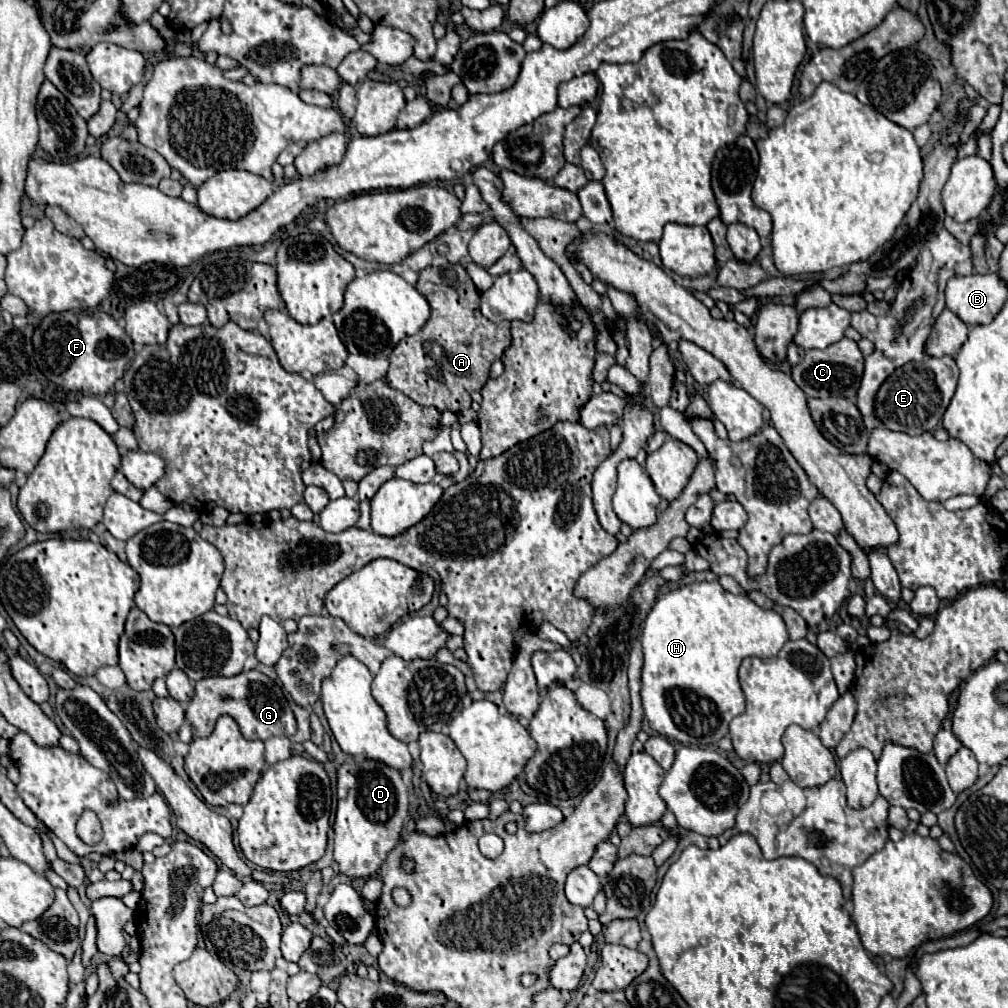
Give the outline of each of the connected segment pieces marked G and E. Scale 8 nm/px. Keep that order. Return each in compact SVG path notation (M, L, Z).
M257 670L241 672L231 678L213 676L195 682L195 694L185 710L185 718L193 726L193 734L207 738L213 732L217 718L223 714L231 716L239 724L239 730L247 740L267 740L271 736L291 736L297 732L297 722L285 694L271 678Z
M951 356L943 358L923 358L921 362L909 362L897 372L893 372L877 390L875 396L875 416L887 430L905 432L917 436L923 432L933 432L941 422L949 400L955 394L959 370Z

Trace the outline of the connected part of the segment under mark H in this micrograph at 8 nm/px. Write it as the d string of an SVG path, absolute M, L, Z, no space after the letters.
M695 582L681 588L669 590L659 596L653 610L649 612L641 646L645 654L643 662L643 708L651 730L673 738L689 746L715 746L723 736L727 736L729 722L743 714L745 696L737 680L737 668L743 658L759 656L771 658L789 640L783 618L773 610L759 608L747 596L735 596L715 582Z

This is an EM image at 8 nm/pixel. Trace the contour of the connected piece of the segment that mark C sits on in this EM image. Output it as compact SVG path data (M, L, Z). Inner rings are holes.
M843 338L823 350L807 350L803 360L793 366L793 380L795 384L811 398L829 398L829 396L843 396L853 400L861 386L863 376L863 354L855 340Z

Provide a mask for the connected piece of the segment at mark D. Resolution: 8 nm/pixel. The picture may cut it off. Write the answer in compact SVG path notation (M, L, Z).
M357 758L337 768L337 812L335 812L335 862L349 878L369 878L377 874L387 852L399 842L399 832L407 820L409 792L399 770L369 758Z

